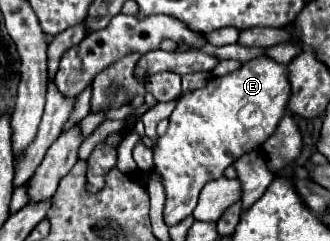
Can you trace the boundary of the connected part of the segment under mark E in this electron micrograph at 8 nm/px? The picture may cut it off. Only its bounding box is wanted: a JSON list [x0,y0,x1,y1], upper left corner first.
[154,55,290,225]

